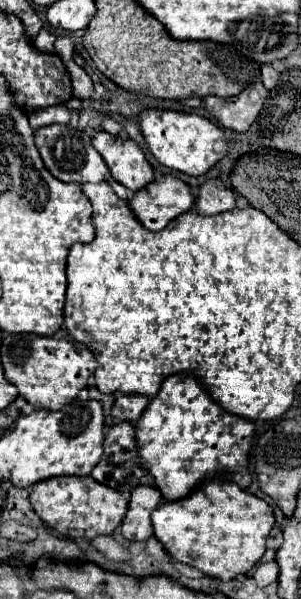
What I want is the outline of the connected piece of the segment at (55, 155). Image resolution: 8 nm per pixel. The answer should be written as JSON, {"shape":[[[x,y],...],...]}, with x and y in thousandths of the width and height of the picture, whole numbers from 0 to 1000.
{"shape":[[[150,209],[116,219],[116,242],[136,255],[143,275],[209,306],[329,306],[362,295],[362,282],[342,262],[302,242],[302,229],[236,209]]]}

